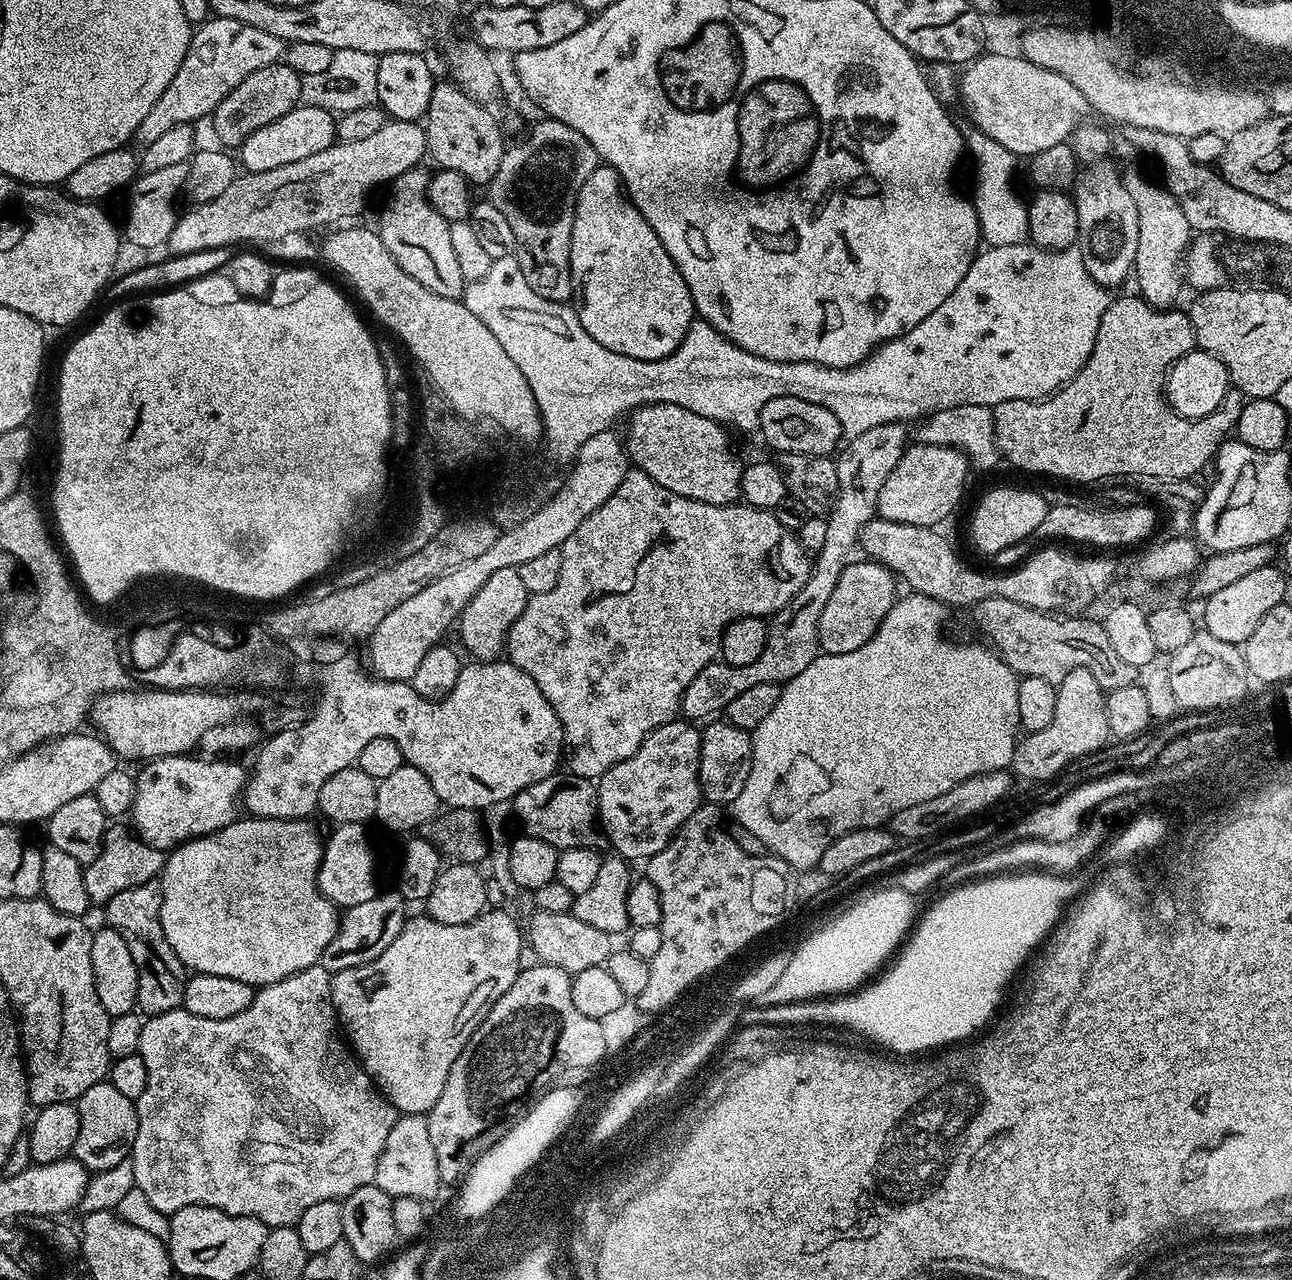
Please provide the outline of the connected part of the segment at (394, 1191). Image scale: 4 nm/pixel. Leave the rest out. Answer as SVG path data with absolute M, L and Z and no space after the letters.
M401 1115L386 1138L386 1146L376 1167L375 1181L386 1195L393 1198L418 1198L428 1202L439 1193L442 1183L438 1174L438 1158L434 1158L434 1145L430 1143L427 1115Z

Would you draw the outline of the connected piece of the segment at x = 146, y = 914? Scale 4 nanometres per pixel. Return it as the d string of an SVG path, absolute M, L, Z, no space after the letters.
M159 879L146 882L142 886L134 886L130 890L122 890L122 894L114 894L114 898L110 898L106 905L107 927L122 934L126 946L130 949L130 958L134 958L134 970L138 970L136 1003L139 1011L148 1016L169 1012L181 1007L184 1002L186 969L178 954L174 954L170 942L166 942L166 934L160 921L161 910L162 894Z

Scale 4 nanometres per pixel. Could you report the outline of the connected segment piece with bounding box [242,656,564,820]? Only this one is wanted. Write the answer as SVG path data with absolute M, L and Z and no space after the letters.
M340 656L333 664L325 666L324 673L319 673L318 699L315 701L313 710L315 717L303 721L299 726L285 727L288 728L285 732L280 732L277 736L270 737L269 740L267 737L263 741L262 747L255 753L255 755L257 754L256 765L250 768L250 775L242 788L242 808L243 811L244 808L248 811L245 813L275 820L302 820L311 817L313 815L311 812L317 811L316 803L318 794L322 790L322 782L326 782L326 778L330 778L330 774L338 774L338 770L353 767L358 754L362 754L362 746L366 746L366 742L370 742L370 738L390 738L394 742L398 742L398 750L402 750L405 761L413 764L418 770L422 770L422 774L426 774L426 778L430 778L430 786L434 786L434 794L438 794L441 805L448 808L487 810L496 804L504 804L511 801L512 797L524 790L526 786L530 786L534 782L542 782L542 778L553 775L559 769L556 768L559 764L561 767L564 735L562 726L558 722L558 714L554 714L554 710L550 706L550 702L546 702L542 690L538 690L538 682L534 682L534 678L530 678L530 674L526 674L507 659L497 658L465 663L458 674L458 682L454 682L454 690L450 690L450 694L446 694L441 700L422 698L422 694L418 694L412 689L411 683L402 680L373 678L367 671L365 672L360 669L360 664L354 657Z

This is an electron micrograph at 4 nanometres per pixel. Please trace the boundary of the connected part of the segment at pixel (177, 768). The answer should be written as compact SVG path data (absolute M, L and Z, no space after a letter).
M187 754L151 759L141 767L144 769L140 776L138 772L135 777L131 827L150 846L161 850L178 848L185 840L209 836L237 819L238 793L246 780L246 768L231 764L228 758L212 758L207 764L194 757Z

